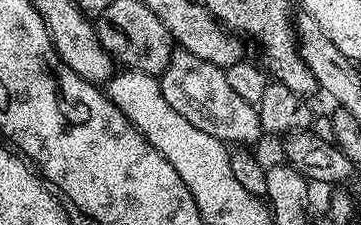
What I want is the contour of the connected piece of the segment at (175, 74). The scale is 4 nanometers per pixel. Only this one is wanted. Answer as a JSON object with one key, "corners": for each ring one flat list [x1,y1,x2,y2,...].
{"corners":[[177,50,159,79,163,98,167,98,169,105,183,114,191,126,211,134,216,140,235,144,233,146,252,146,257,139,262,139,261,119,256,107,231,90,225,69,203,58,195,58,190,52]]}

